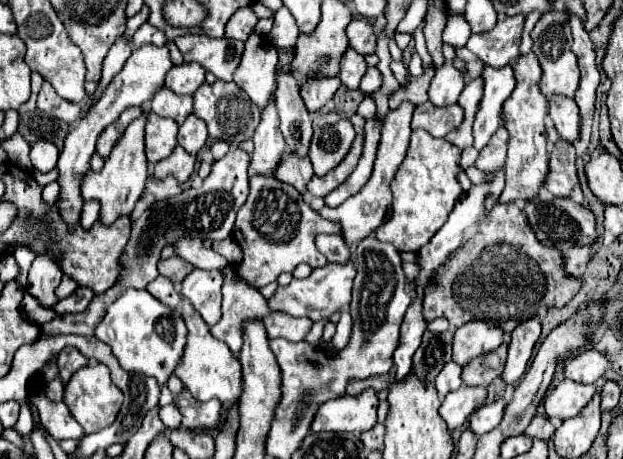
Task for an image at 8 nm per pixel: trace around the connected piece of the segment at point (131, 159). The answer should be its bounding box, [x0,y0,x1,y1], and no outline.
[83,107,147,227]

